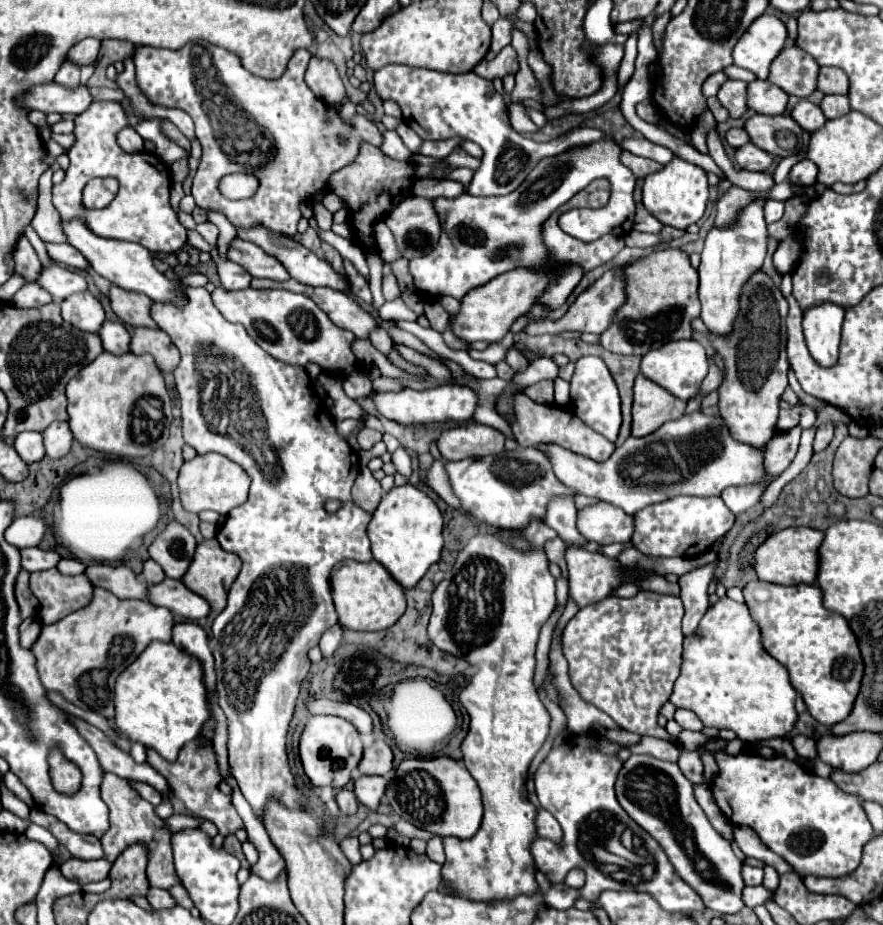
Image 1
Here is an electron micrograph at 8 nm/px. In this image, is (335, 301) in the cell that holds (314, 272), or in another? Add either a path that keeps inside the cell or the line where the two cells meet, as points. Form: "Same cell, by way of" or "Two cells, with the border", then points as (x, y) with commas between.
Two cells, with the border (291, 278), (304, 285), (327, 287), (346, 294)

